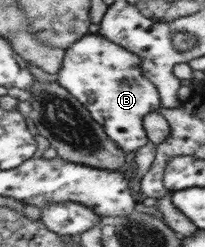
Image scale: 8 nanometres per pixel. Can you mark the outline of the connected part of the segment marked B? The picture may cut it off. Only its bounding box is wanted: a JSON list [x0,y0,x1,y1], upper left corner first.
[58,33,162,158]

